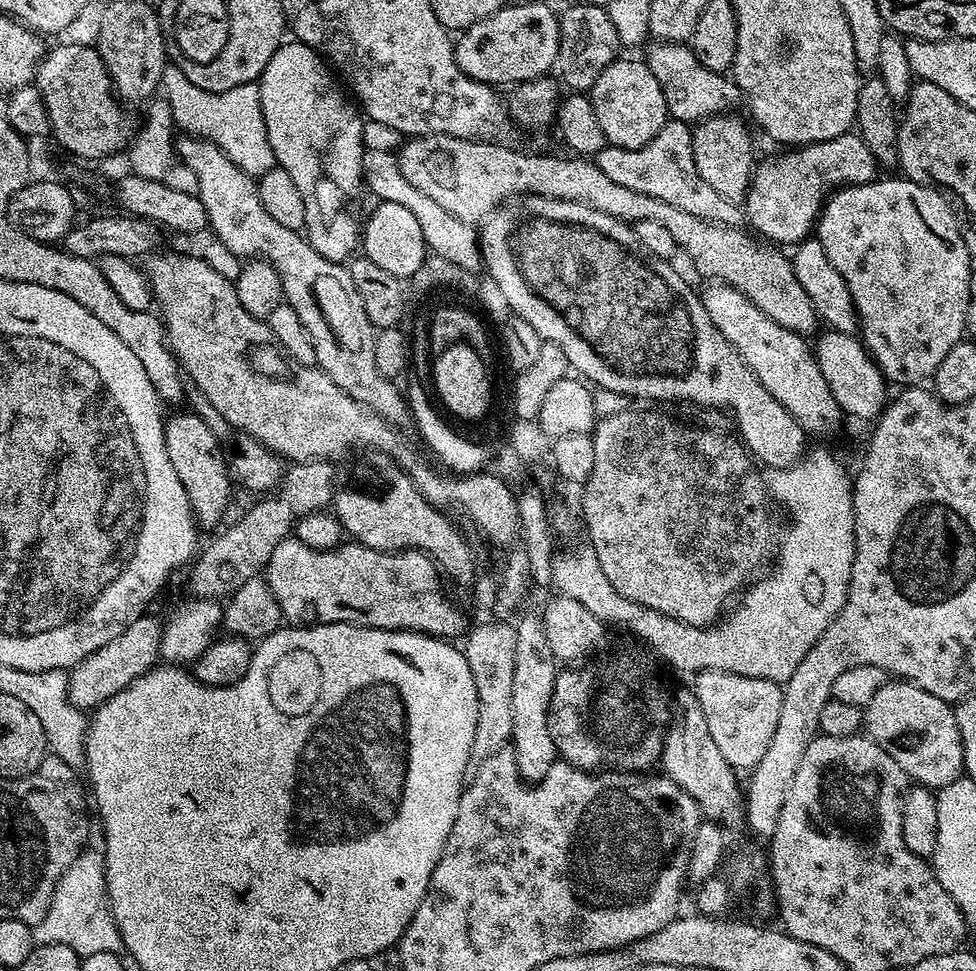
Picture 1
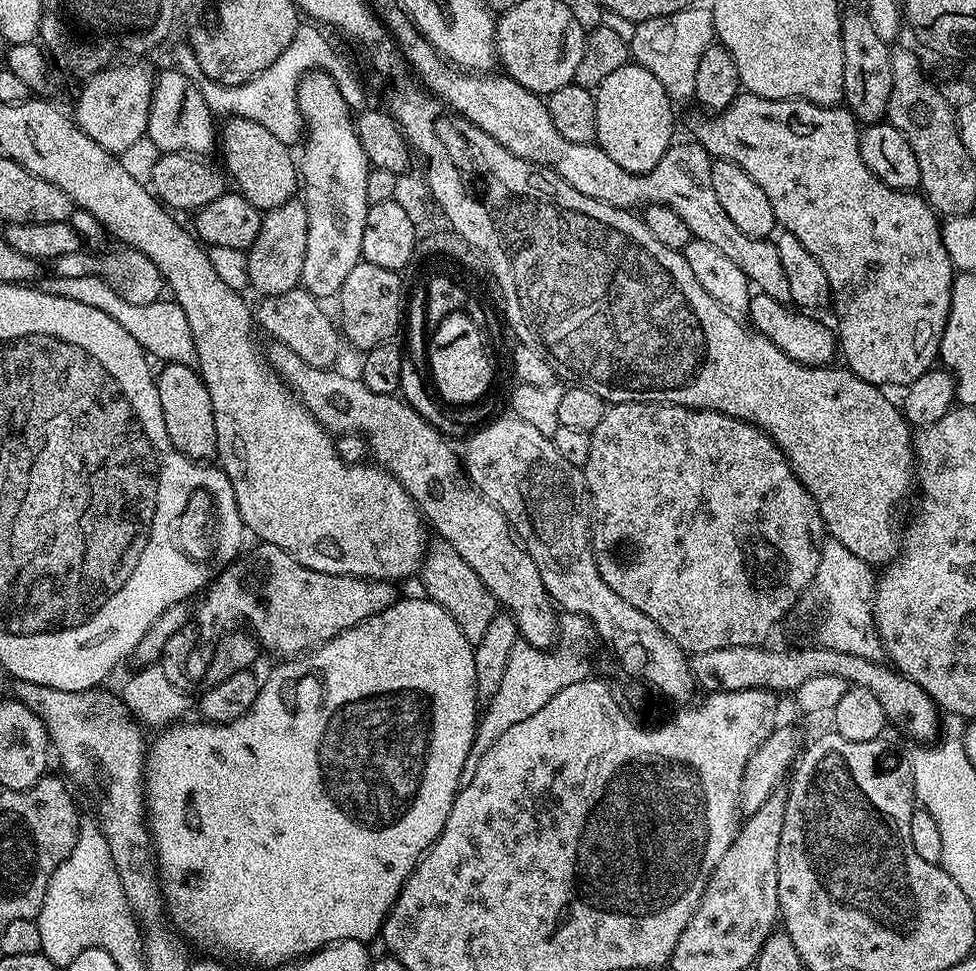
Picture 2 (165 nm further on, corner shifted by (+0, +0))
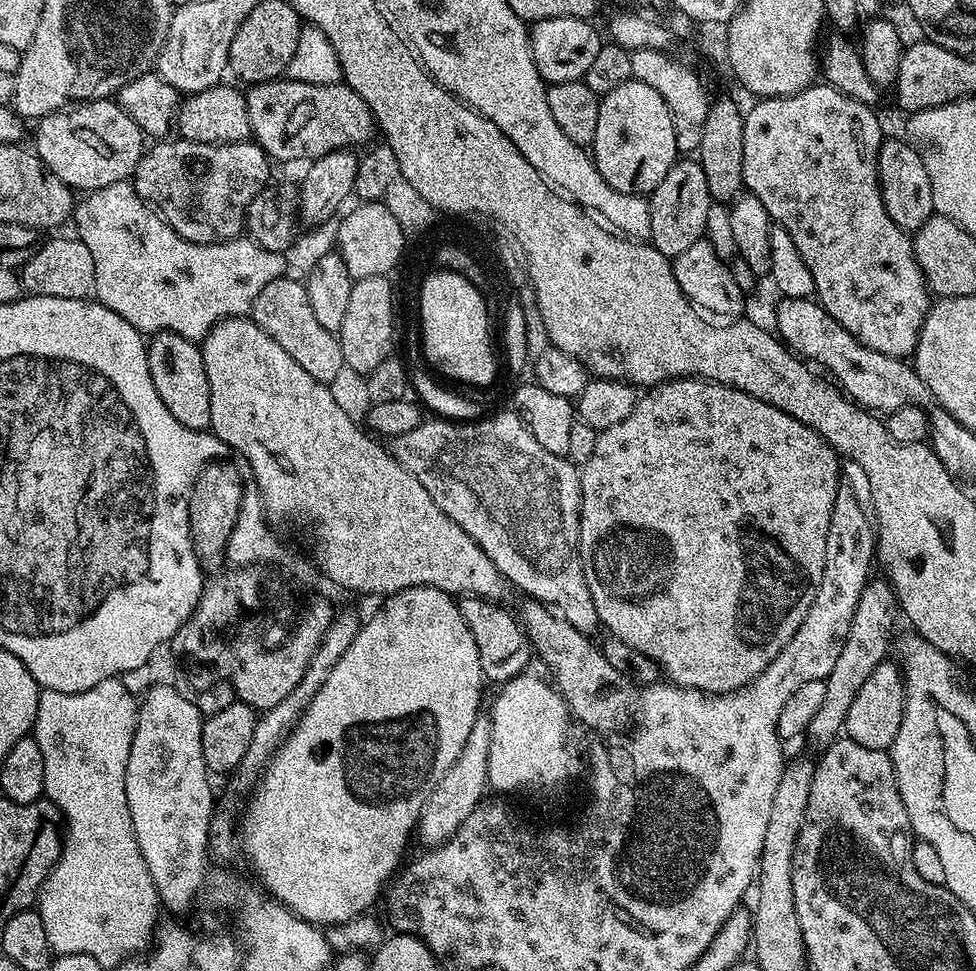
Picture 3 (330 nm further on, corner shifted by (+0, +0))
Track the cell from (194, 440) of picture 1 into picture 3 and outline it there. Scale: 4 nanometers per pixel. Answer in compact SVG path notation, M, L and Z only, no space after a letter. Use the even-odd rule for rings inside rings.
M166 331L155 333L146 347L150 378L166 410L170 410L184 428L207 429L210 425L210 382L206 378L203 351L193 341Z

